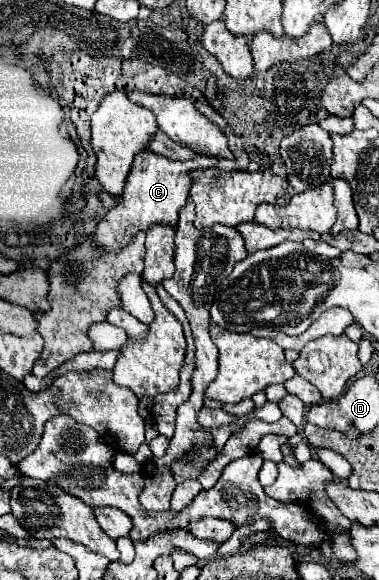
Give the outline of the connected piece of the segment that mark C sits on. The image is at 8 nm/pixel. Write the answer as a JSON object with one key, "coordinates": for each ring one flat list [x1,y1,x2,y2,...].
{"coordinates":[[142,151,140,155,136,155,120,203,112,211,108,211,106,217,96,225,96,231,92,233,92,247,100,253,118,253,122,247,126,247,126,243,130,243,130,239,134,239,134,235,138,235,140,231,148,231,150,225,168,225,176,229,178,211,182,209,182,205,186,205,190,191,188,173,206,165,216,167,218,159,210,155,196,155,190,161,170,161,152,151]]}

